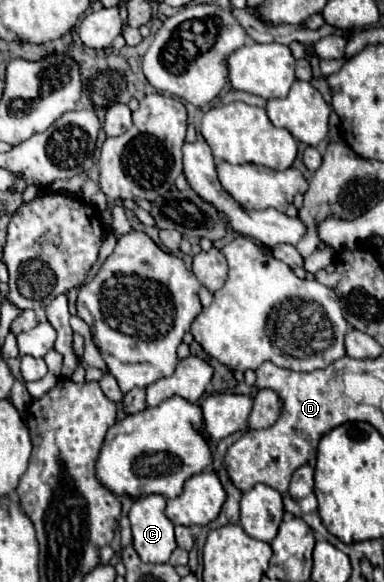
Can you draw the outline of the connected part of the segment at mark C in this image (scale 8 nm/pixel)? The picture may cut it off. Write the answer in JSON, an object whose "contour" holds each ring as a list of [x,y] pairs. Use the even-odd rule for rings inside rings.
{"contour":[[[150,494],[144,498],[136,498],[128,512],[132,528],[132,546],[142,562],[168,562],[172,550],[176,548],[174,524],[166,518],[164,508],[164,496]]]}

